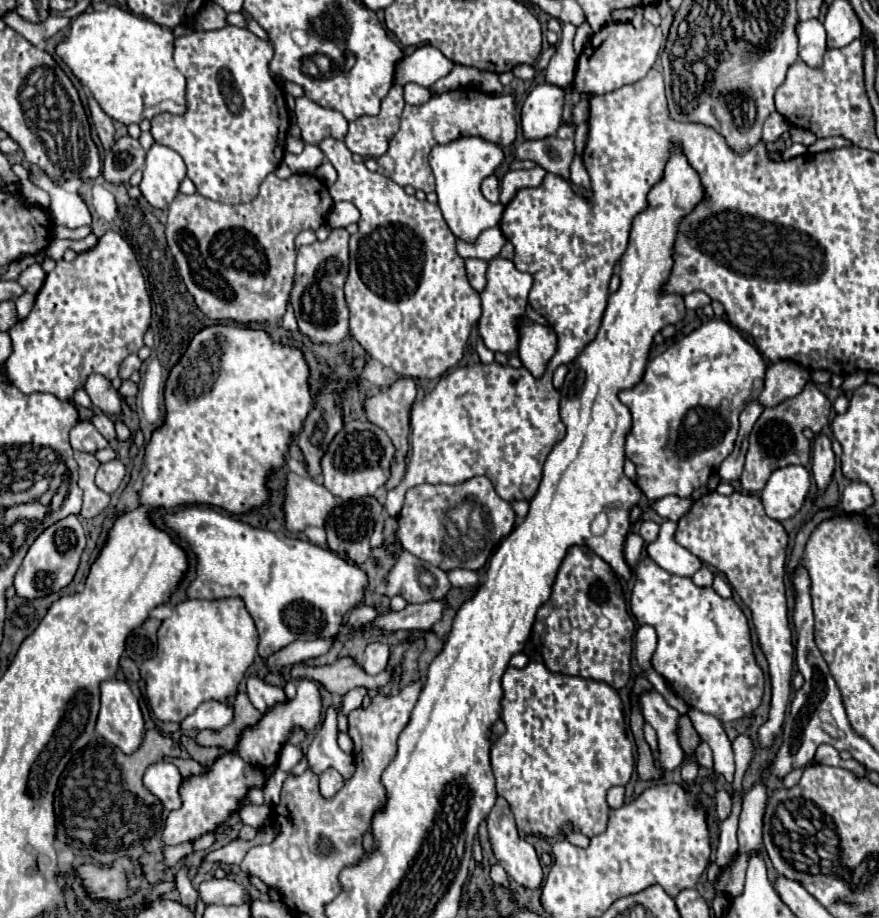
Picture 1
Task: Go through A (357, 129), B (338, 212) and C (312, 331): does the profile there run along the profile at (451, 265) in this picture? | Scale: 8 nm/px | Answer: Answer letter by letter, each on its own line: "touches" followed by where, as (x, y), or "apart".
A: touches (347, 147)
B: touches (353, 205)
C: touches (344, 283)

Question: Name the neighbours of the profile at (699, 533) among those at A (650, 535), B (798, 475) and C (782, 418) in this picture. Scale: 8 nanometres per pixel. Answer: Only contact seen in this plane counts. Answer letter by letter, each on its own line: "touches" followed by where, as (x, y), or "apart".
A: apart
B: touches (765, 512)
C: touches (751, 493)

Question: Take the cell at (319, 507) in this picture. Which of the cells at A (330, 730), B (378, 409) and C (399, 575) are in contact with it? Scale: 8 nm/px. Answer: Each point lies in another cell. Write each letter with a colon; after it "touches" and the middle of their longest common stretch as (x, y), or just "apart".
A: apart
B: apart
C: apart

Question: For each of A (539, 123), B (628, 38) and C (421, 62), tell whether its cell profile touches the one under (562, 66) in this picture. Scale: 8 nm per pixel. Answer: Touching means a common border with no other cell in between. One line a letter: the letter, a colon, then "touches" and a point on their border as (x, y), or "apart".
A: touches (556, 85)
B: touches (575, 72)
C: apart

